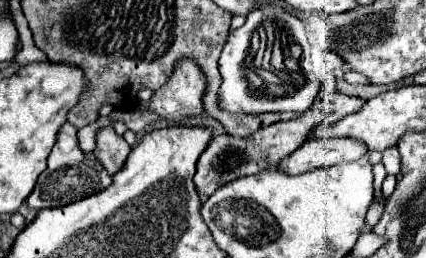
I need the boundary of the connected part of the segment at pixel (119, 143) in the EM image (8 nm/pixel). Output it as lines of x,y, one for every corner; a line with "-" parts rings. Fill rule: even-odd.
111,126
99,130
99,162
111,176
123,168
129,152
131,146
123,140
123,136
117,136

